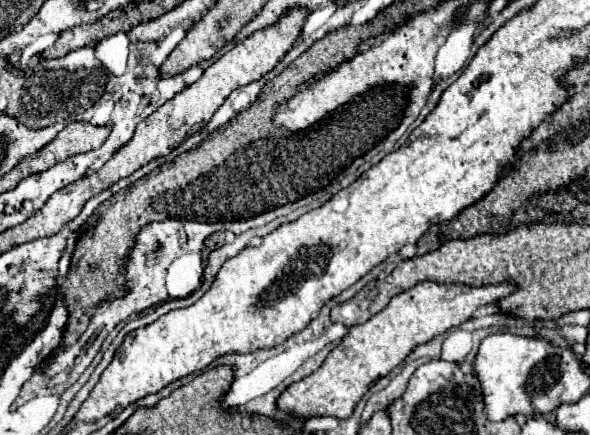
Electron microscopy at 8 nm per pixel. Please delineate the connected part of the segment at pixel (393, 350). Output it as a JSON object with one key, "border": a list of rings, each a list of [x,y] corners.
{"border":[[[420,282],[404,292],[400,292],[398,296],[394,296],[390,300],[390,304],[380,310],[376,316],[372,316],[368,322],[364,324],[356,324],[350,328],[348,336],[328,354],[328,358],[324,360],[324,364],[312,372],[310,376],[302,378],[300,382],[294,382],[292,386],[288,386],[282,396],[278,398],[278,406],[282,410],[290,410],[298,416],[336,416],[336,418],[348,418],[356,404],[360,402],[360,398],[368,392],[368,388],[382,376],[388,376],[396,366],[400,366],[416,346],[426,344],[438,336],[442,336],[444,332],[448,332],[450,328],[456,328],[460,324],[464,324],[466,320],[472,318],[472,314],[488,304],[498,302],[500,298],[506,298],[508,294],[516,292],[518,286],[514,282],[502,282],[502,284],[490,284],[490,286],[466,286],[466,284],[438,284],[438,282]]]}

